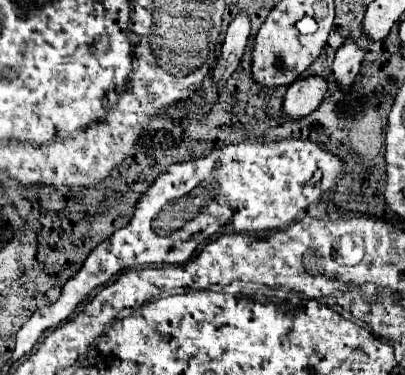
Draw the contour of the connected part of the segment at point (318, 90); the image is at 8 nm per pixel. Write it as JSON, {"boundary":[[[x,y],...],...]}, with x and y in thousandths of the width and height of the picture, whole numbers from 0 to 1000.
{"boundary":[[[765,203],[756,213],[731,213],[711,229],[706,256],[701,256],[701,277],[696,277],[696,299],[711,320],[741,320],[760,304],[770,304],[800,251],[805,251],[805,213],[790,203]]]}

